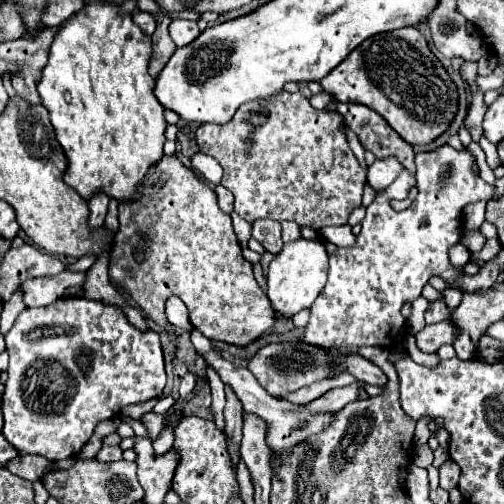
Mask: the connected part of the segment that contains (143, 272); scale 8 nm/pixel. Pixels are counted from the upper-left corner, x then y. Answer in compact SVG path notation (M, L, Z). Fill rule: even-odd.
M165 155L159 163L155 163L153 167L149 167L147 175L143 177L143 181L137 185L137 191L139 191L139 197L135 199L121 199L119 201L119 231L115 235L115 245L113 245L113 251L111 251L111 263L109 263L109 277L111 281L121 287L137 305L139 309L149 317L153 319L159 327L167 329L169 333L173 333L173 325L167 321L167 315L165 315L165 301L171 297L171 295L177 295L179 299L183 299L183 303L187 305L189 309L189 319L193 323L193 327L197 331L201 331L205 337L209 337L211 341L227 341L227 343L235 343L235 345L249 345L253 339L261 337L265 331L273 329L275 323L279 321L277 313L273 311L267 295L263 293L263 289L259 289L255 277L253 277L253 265L249 261L245 261L243 253L241 253L241 245L237 241L237 235L235 235L235 229L233 229L233 221L231 221L231 215L223 213L217 205L217 195L215 191L209 189L207 183L203 183L199 177L195 177L195 173L191 169L187 169L175 155Z

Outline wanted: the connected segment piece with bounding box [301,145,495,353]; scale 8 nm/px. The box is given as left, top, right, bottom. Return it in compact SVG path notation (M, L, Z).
M441 145L435 151L421 151L415 155L417 165L417 189L419 195L407 211L393 211L391 205L383 199L383 191L377 193L373 203L367 207L363 219L363 229L357 235L357 243L351 249L337 249L329 257L329 279L319 299L311 305L311 319L307 323L305 335L301 341L315 343L333 353L349 353L361 345L379 345L393 347L399 345L405 333L405 319L401 315L403 303L413 303L431 275L443 277L447 283L453 283L459 269L449 261L449 249L459 243L463 233L463 209L475 201L495 199L495 185L489 185L475 171L475 155L467 149L457 151L451 145Z

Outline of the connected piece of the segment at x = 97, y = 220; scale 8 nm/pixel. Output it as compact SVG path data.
M97 191L95 195L91 195L87 199L89 203L89 225L91 227L101 227L103 221L105 221L105 215L107 215L107 203L109 203L109 197L103 193L103 191Z

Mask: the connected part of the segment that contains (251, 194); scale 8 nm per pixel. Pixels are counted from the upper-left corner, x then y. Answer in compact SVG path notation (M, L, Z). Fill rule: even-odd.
M281 91L279 95L265 99L265 107L261 101L241 105L235 117L225 125L201 125L195 139L205 155L211 155L221 163L221 185L235 195L237 215L249 223L255 219L295 221L297 225L309 225L317 231L327 225L345 225L349 213L361 205L365 171L351 151L343 127L343 117L337 111L313 109L303 93Z

